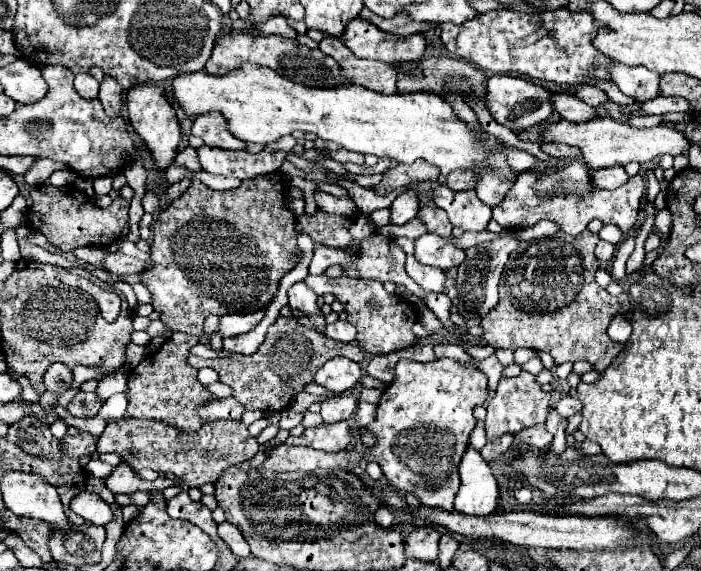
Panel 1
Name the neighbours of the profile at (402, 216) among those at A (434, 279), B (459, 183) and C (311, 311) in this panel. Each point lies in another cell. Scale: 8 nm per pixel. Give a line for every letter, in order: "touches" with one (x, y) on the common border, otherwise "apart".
A: apart
B: apart
C: apart

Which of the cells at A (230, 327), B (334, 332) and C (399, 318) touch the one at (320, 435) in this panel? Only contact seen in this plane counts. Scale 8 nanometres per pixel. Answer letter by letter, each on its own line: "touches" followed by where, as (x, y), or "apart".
A: apart
B: apart
C: apart

